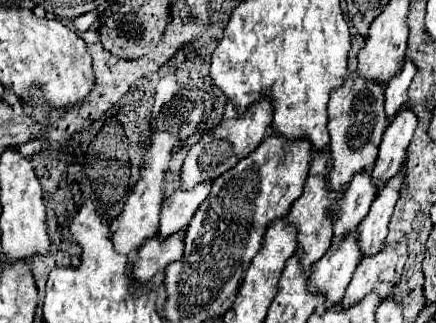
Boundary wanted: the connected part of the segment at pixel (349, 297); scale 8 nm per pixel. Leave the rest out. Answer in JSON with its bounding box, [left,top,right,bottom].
[342,240,406,306]

